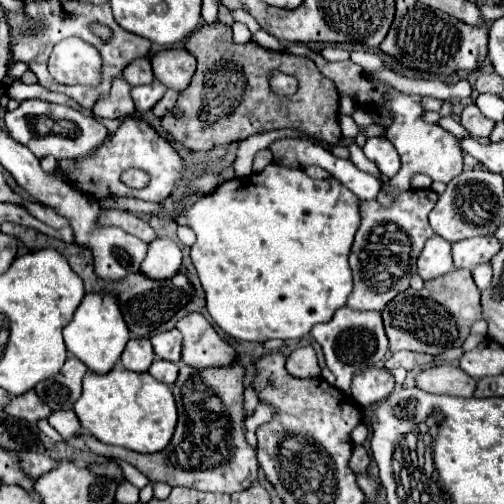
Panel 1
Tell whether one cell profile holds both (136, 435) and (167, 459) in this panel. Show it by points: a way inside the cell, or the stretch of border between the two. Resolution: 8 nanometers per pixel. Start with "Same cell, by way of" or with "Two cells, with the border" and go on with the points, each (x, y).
Two cells, with the border (84, 430), (88, 431), (100, 442), (105, 442), (109, 445), (119, 446), (142, 454), (161, 452), (171, 441), (178, 421), (176, 401), (170, 387)

